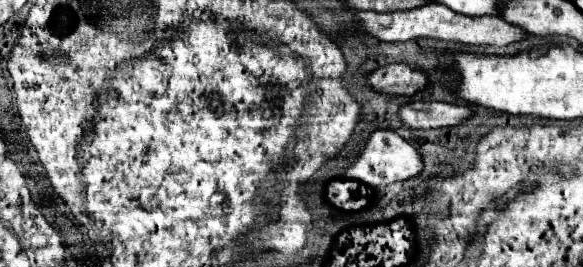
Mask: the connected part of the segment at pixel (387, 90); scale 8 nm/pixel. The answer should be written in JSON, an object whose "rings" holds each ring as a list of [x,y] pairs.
{"rings":[[[390,64],[368,74],[368,84],[388,96],[412,96],[426,84],[426,76],[406,64]]]}

